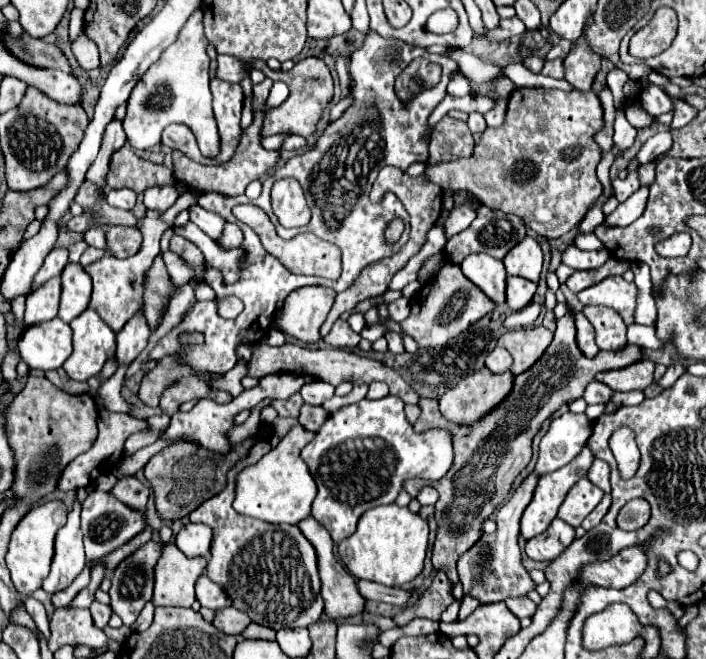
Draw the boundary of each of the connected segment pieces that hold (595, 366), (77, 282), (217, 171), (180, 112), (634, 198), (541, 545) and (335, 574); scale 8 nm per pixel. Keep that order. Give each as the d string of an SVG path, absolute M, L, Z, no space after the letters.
M568 313L562 319L558 319L554 339L546 353L540 357L540 361L536 361L524 373L516 375L510 395L472 425L452 423L442 417L436 399L420 399L418 405L422 409L422 415L414 423L414 429L424 431L430 427L442 427L448 429L454 437L452 469L440 481L430 483L430 487L434 487L440 493L440 499L436 503L438 535L432 551L432 563L436 569L444 569L452 587L458 585L456 561L460 553L464 553L464 549L470 549L480 539L482 523L490 517L490 513L494 513L498 505L502 505L502 501L512 489L516 475L530 463L532 439L540 431L542 423L564 403L582 397L586 385L594 379L598 371L624 369L644 359L646 357L638 345L628 345L620 353L600 351L594 359L584 357L576 343L574 315Z
M68 263L62 271L62 297L58 317L64 323L70 323L78 317L90 303L92 279L80 263Z
M264 79L262 83L254 85L254 97L252 97L252 107L256 109L256 117L252 121L252 125L242 133L242 139L240 139L240 145L236 149L236 155L232 155L230 161L222 163L222 165L202 165L202 163L196 163L192 161L190 157L186 157L184 153L178 153L178 151L172 151L172 159L174 159L174 173L176 173L176 179L186 183L190 189L200 189L200 191L216 191L216 193L224 193L224 195L242 195L246 185L254 179L260 179L262 175L266 175L270 171L270 167L276 165L278 161L278 151L270 153L266 149L260 147L260 123L262 123L262 105L266 103L268 99L268 93L270 93L270 85L272 81L270 79Z
M198 9L186 21L176 43L162 53L162 57L156 61L156 65L148 69L148 73L144 73L144 77L140 79L140 85L136 85L136 89L132 91L132 97L128 99L124 131L126 131L128 143L134 149L150 149L158 145L160 133L164 131L164 127L172 123L188 125L194 131L198 145L208 145L208 149L220 145L220 141L216 141L216 137L220 135L216 129L216 119L212 113L212 95L208 87L210 57L206 55L206 45L208 45L208 39L204 37L202 11Z
M648 187L638 189L634 195L630 195L628 201L624 201L622 205L618 205L616 211L610 213L610 215L604 219L604 225L606 225L606 227L624 227L624 225L630 225L630 223L636 221L636 219L640 217L640 213L644 211L646 199L648 199Z
M554 519L550 527L526 541L526 555L534 561L552 561L556 559L570 543L574 541L574 527L564 523L562 519Z
M306 517L298 523L300 531L304 533L304 537L314 545L316 553L318 553L318 565L320 565L320 579L322 579L322 599L326 603L324 613L330 619L348 619L348 617L356 617L364 611L364 597L358 593L356 583L352 579L352 575L342 567L342 563L338 561L338 557L334 555L334 543L330 539L330 533L318 523L312 521L312 517Z

